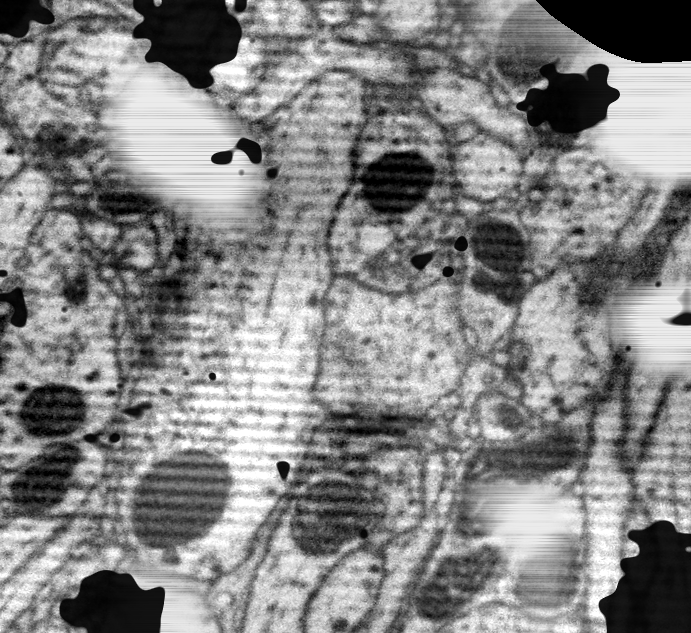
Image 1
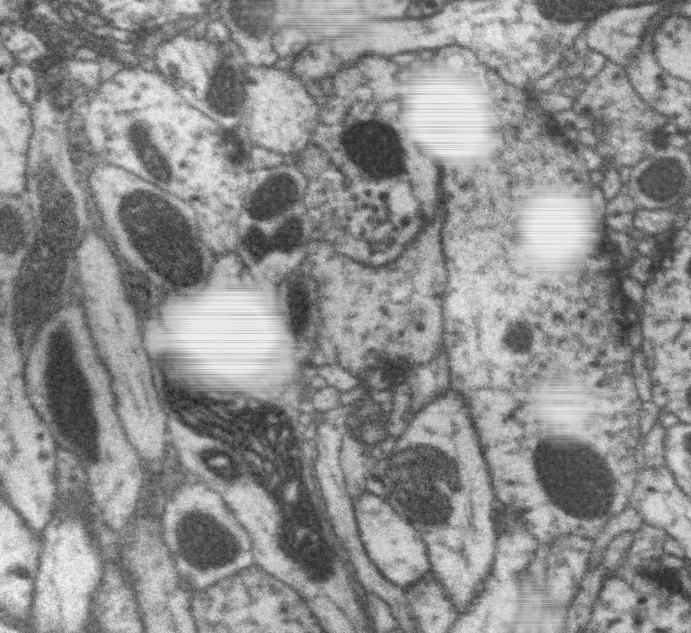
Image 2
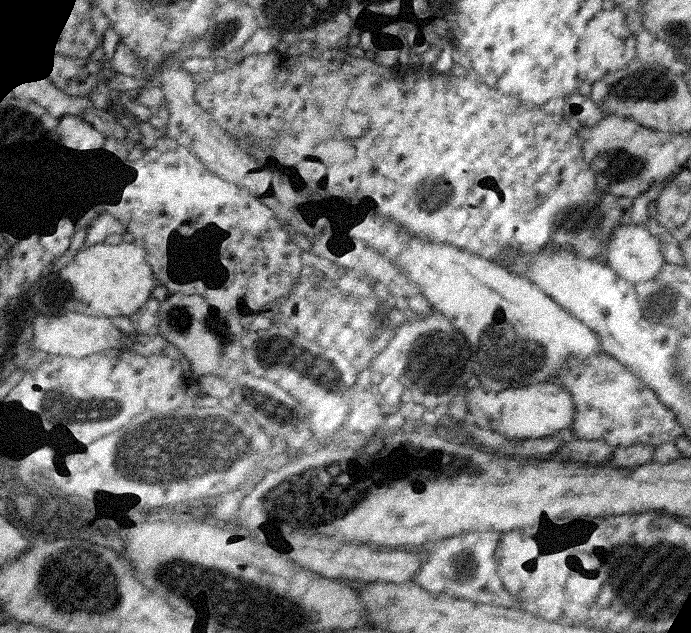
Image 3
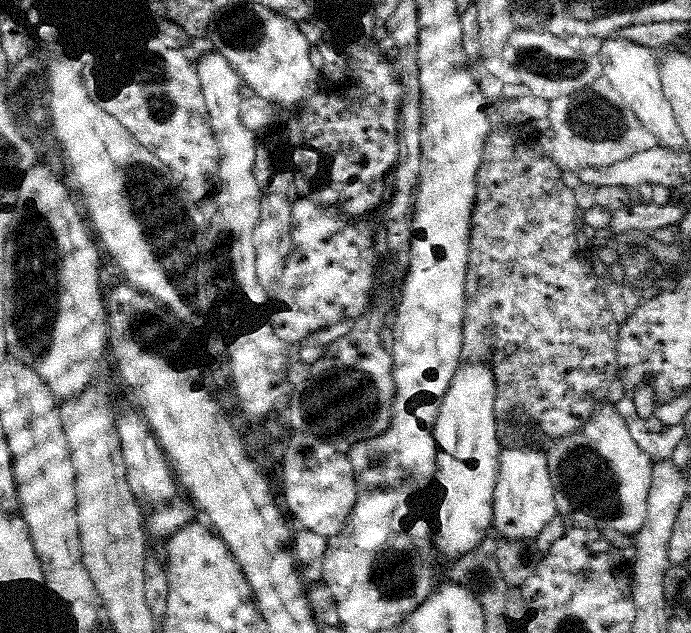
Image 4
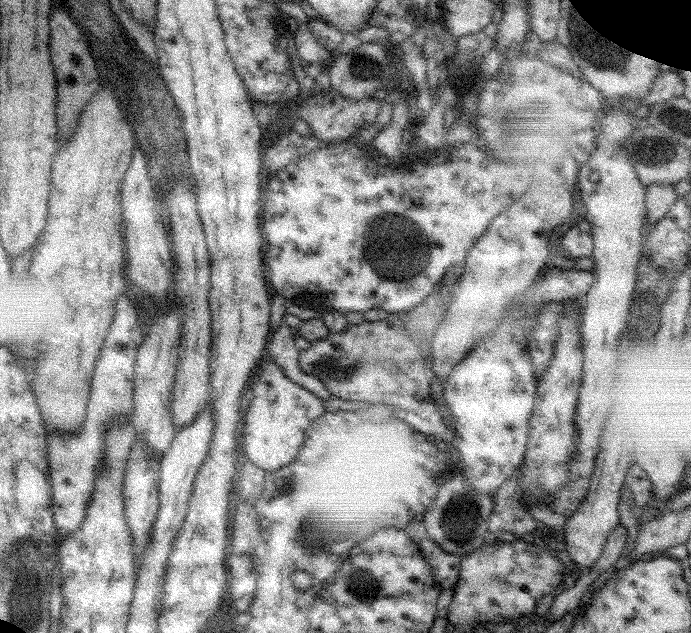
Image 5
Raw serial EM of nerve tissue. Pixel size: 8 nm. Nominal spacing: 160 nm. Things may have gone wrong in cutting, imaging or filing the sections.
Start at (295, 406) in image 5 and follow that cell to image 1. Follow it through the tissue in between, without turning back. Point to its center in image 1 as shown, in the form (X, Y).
(346, 595)

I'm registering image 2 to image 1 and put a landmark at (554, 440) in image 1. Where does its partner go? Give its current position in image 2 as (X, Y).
(203, 400)

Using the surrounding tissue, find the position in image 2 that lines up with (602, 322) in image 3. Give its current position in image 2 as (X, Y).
(493, 545)

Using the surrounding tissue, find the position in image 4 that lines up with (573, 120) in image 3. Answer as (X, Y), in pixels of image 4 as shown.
(611, 423)

